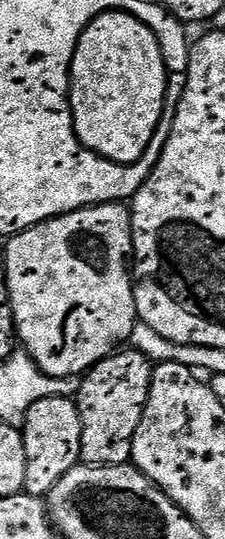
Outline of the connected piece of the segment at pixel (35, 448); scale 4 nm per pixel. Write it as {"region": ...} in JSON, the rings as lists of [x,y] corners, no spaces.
{"region":[[[55,396],[54,398],[42,398],[42,402],[34,402],[34,406],[30,406],[30,410],[24,419],[22,429],[24,433],[24,445],[26,446],[26,482],[24,483],[24,492],[30,496],[47,497],[50,490],[54,490],[54,486],[58,486],[58,482],[62,482],[62,478],[66,478],[66,474],[70,474],[70,470],[81,463],[80,455],[82,454],[82,418],[78,414],[78,406],[75,399],[66,396]]]}

